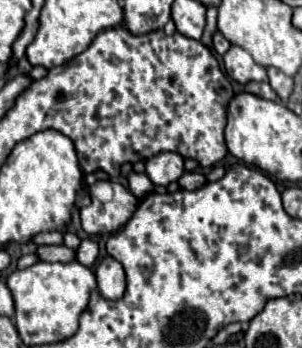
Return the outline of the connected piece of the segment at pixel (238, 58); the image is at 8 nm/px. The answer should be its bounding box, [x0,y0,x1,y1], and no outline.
[223,45,267,85]

